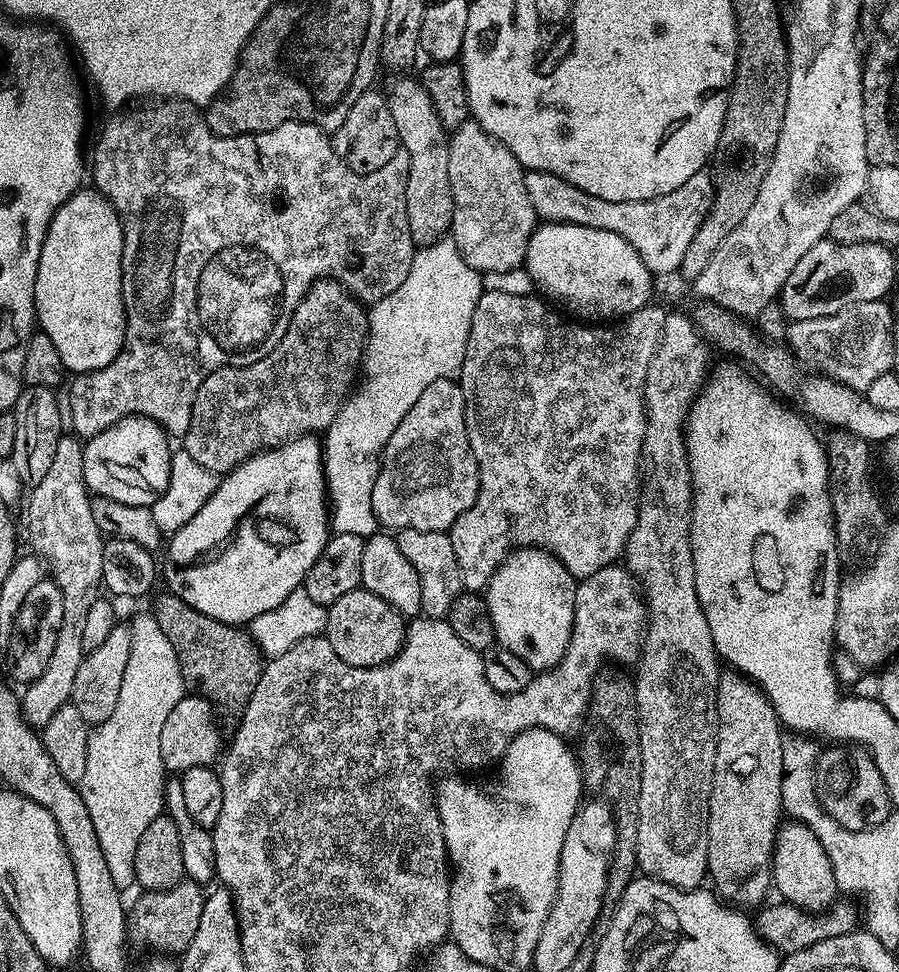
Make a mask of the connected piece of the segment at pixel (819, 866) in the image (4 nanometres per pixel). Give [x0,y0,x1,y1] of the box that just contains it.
[772,823,838,912]

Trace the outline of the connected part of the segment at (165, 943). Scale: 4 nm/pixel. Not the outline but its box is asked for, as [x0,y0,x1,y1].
[126,878,205,954]

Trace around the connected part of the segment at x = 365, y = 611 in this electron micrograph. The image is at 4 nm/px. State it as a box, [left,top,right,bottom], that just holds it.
[324,586,405,668]

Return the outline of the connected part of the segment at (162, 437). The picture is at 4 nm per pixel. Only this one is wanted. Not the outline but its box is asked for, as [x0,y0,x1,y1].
[82,416,172,508]

